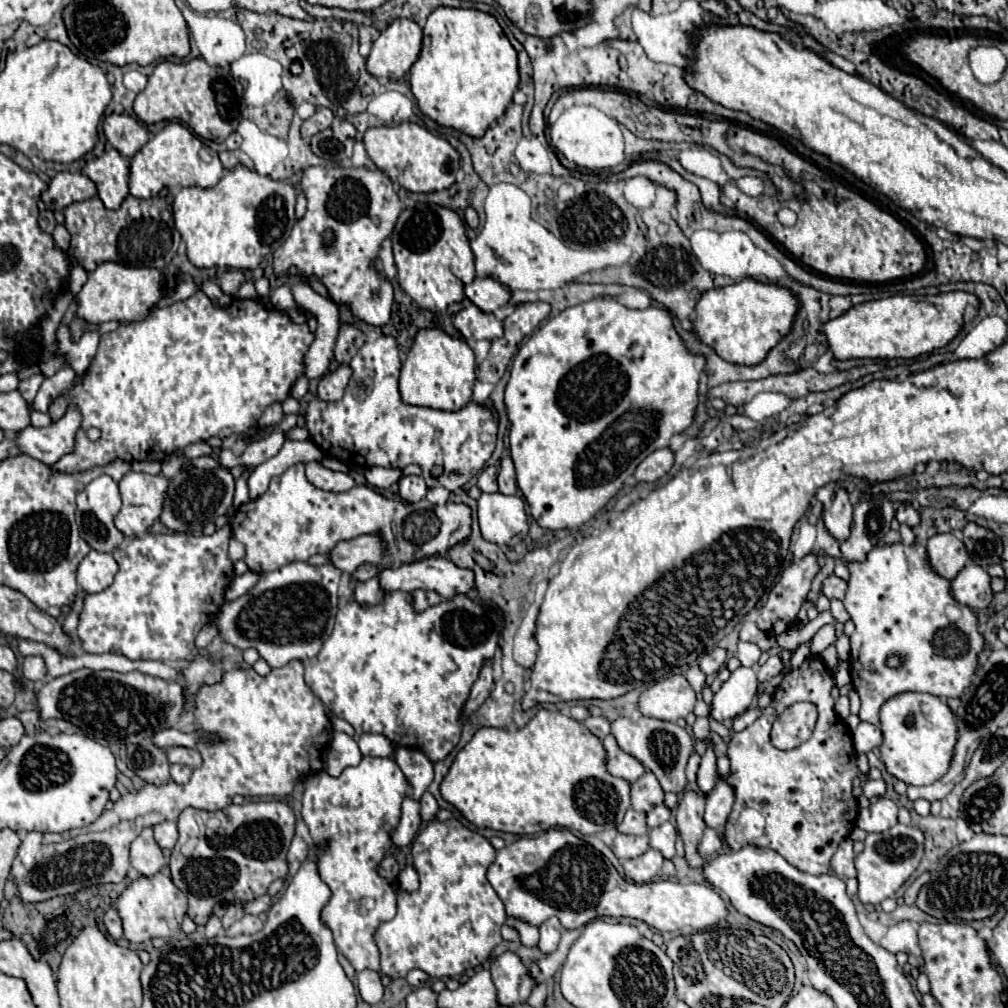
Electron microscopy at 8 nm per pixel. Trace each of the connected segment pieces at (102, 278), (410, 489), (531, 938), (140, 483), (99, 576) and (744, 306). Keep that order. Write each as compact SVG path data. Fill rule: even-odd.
M104 262L88 274L82 290L76 294L76 316L88 324L102 324L110 320L144 320L148 310L162 298L160 296L160 270L154 268L126 268L114 262Z
M404 476L400 482L400 496L406 500L406 502L418 502L426 496L428 488L424 484L424 480L420 476Z
M510 918L510 920L508 920L508 924L510 924L510 926L514 926L514 928L518 930L520 941L523 945L527 947L536 946L540 937L539 930L536 926L530 926L530 924L520 922L520 920L514 920L514 918Z
M128 472L120 482L122 510L116 516L116 528L126 536L146 534L162 512L168 480L162 476Z
M90 550L78 566L76 580L84 592L94 594L106 590L114 582L116 572L118 564L112 554L100 554L96 550Z
M754 278L742 282L712 288L700 294L694 308L694 332L698 340L734 364L760 364L774 344L790 332L794 316L798 312L796 296L776 284L762 284Z

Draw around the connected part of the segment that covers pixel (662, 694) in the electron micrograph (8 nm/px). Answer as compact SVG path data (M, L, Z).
M671 675L648 690L644 690L638 698L638 710L644 716L676 722L678 718L686 718L696 704L696 694L690 688L683 675Z

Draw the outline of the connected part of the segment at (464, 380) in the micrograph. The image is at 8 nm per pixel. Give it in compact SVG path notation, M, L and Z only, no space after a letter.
M438 328L418 332L400 372L400 394L406 404L454 412L464 408L472 400L474 382L476 358L464 340L450 338Z

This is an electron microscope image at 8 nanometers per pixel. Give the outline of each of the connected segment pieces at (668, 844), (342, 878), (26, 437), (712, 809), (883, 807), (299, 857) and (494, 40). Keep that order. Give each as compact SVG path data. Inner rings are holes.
M664 822L664 824L660 824L658 828L652 828L652 830L648 832L648 836L650 836L650 846L652 846L652 848L660 850L662 856L668 858L668 860L674 858L674 854L676 854L674 842L676 842L676 838L678 838L678 832L676 832L676 828L674 828L670 822Z
M364 756L358 766L344 768L344 772L336 778L326 772L320 772L308 778L304 784L306 788L302 798L302 818L310 830L310 836L316 848L318 874L332 892L332 898L326 902L324 910L320 912L320 918L324 926L330 928L338 950L348 958L348 962L356 968L356 972L362 972L366 968L380 970L380 952L374 942L374 932L382 922L394 918L396 888L378 874L378 866L384 854L388 852L388 848L392 846L390 834L398 826L400 804L408 796L410 784L394 760L370 758L370 756Z
M70 406L68 412L46 428L26 426L24 430L16 432L16 444L20 446L22 454L28 454L44 464L54 464L62 454L72 452L74 436L80 428L80 412Z
M718 782L714 790L706 796L706 812L704 822L710 828L722 828L728 820L728 814L734 804L734 790L728 786L728 782Z
M878 798L858 812L856 826L864 832L884 832L898 822L898 806L888 798Z
M294 836L292 844L290 844L290 850L288 850L288 866L290 866L290 876L294 876L300 868L300 864L308 858L308 844L300 838L300 836Z
M442 6L434 10L424 24L424 44L420 58L410 70L410 88L422 114L440 126L480 138L512 102L512 94L518 88L518 56L494 16L480 10Z

